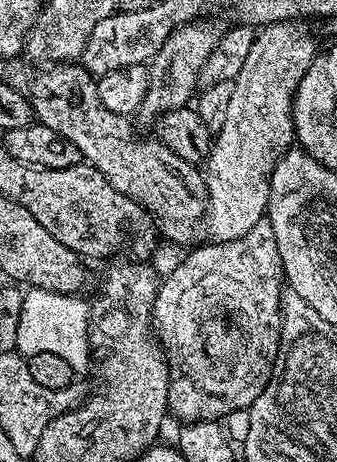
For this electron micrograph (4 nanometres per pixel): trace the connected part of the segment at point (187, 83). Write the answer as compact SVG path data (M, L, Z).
M195 21L176 28L168 37L168 41L164 41L162 48L150 60L148 93L140 108L140 115L143 115L144 118L153 120L164 111L173 111L174 108L187 106L191 102L192 96L199 86L201 67L209 59L211 51L219 41L220 31L210 23L213 22Z

